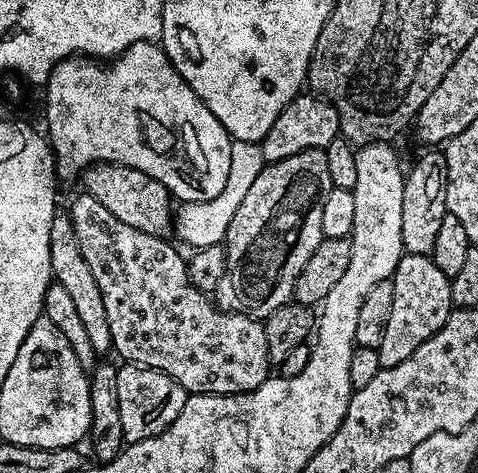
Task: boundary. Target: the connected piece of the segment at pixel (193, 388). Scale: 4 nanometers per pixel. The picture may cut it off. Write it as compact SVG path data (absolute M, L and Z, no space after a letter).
M80 194L80 197L72 204L70 215L74 222L74 234L78 234L78 246L82 246L82 258L86 258L86 266L90 266L94 274L94 282L98 282L98 290L102 290L102 303L106 305L106 319L110 321L110 334L112 335L112 347L115 355L120 355L121 361L129 364L139 364L144 368L153 368L154 371L162 371L169 375L174 382L185 388L186 391L198 395L238 395L255 390L264 380L270 376L270 361L268 358L268 343L261 321L252 320L249 316L224 312L217 308L215 303L205 293L200 292L191 284L188 275L188 264L185 257L176 253L176 248L162 236L151 236L142 230L134 230L134 226L126 226L126 222L118 222L102 202L98 202L93 196Z

